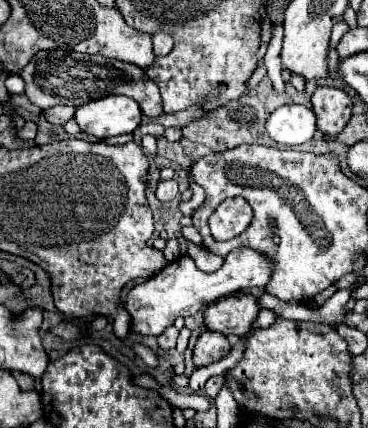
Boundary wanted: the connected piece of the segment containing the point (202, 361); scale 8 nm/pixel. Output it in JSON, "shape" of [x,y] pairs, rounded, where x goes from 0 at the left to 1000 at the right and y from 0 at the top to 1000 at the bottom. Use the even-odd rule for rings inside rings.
{"shape":[[[563,771],[535,790],[535,804],[524,818],[524,846],[535,860],[568,855],[579,846],[595,846],[606,832],[617,832],[622,818],[628,818],[628,804],[606,780]]]}

